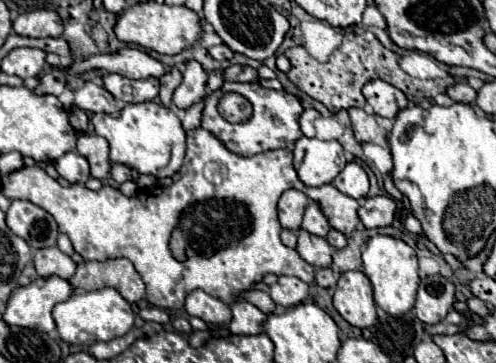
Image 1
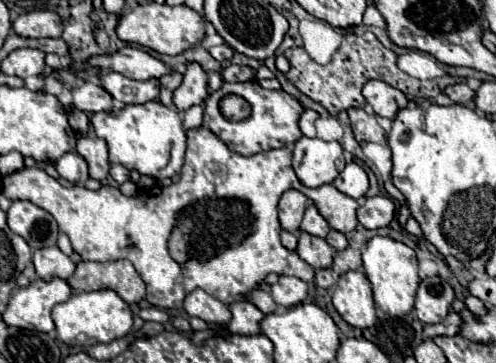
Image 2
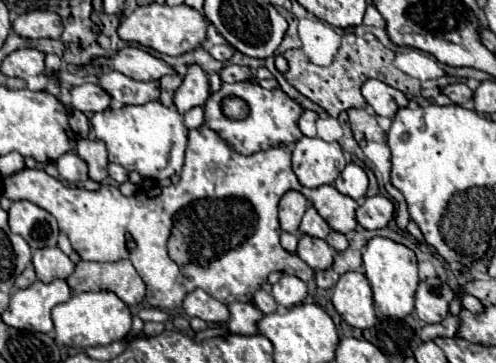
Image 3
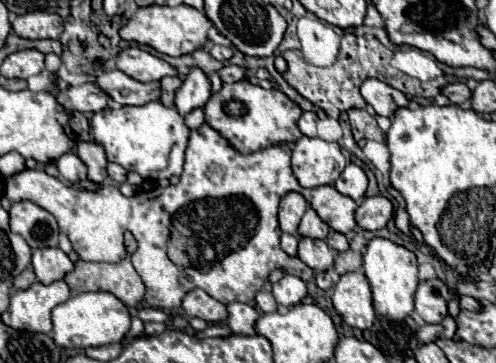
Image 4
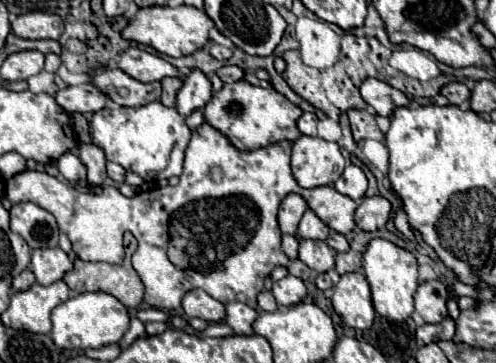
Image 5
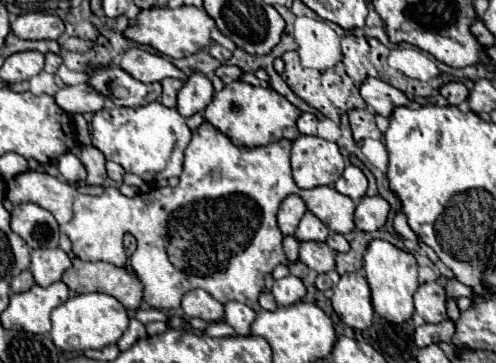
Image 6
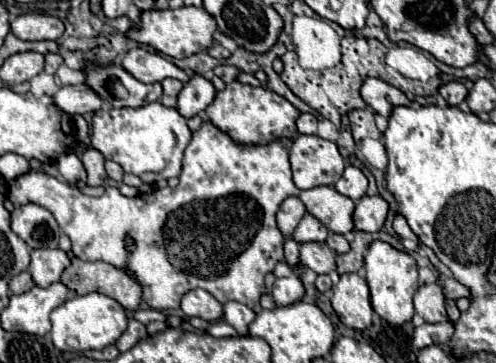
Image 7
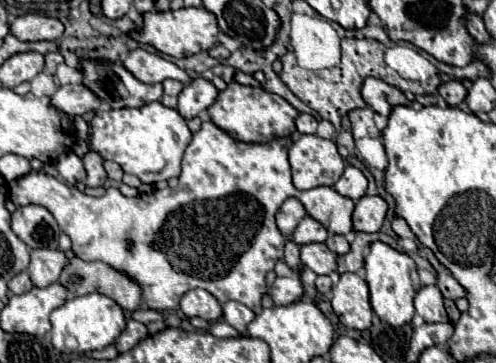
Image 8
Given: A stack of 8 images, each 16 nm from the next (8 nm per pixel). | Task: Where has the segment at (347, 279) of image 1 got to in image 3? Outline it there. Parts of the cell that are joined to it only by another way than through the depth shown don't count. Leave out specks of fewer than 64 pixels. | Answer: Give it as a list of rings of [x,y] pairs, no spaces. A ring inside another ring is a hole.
[[[346,272],[340,276],[332,294],[336,312],[354,328],[370,328],[376,322],[372,288],[364,272]]]

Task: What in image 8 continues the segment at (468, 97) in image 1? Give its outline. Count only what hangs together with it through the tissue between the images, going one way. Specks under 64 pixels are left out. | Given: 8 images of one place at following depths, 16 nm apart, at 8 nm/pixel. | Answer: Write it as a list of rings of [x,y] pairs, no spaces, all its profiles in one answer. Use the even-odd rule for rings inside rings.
[[[452,80],[452,82],[446,82],[438,88],[438,94],[442,94],[442,98],[450,104],[450,106],[462,106],[464,102],[464,96],[468,94],[468,90],[458,82],[458,80]]]

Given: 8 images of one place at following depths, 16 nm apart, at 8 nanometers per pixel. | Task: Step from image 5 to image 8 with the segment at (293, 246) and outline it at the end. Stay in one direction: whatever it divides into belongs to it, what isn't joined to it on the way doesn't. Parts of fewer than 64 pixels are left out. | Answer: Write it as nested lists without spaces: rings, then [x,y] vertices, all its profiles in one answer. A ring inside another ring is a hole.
[[[286,240],[286,246],[284,246],[284,262],[292,268],[292,270],[298,270],[302,268],[302,262],[300,262],[300,252],[298,252],[298,244],[292,244],[292,240]]]

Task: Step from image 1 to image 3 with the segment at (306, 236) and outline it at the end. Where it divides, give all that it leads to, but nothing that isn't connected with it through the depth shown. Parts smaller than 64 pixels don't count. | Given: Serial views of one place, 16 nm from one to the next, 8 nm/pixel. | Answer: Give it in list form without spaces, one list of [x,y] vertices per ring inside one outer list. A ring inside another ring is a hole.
[[[300,234],[296,254],[314,270],[328,270],[328,268],[332,268],[332,258],[334,258],[336,250],[332,246],[328,246],[326,240],[312,238],[308,234]]]

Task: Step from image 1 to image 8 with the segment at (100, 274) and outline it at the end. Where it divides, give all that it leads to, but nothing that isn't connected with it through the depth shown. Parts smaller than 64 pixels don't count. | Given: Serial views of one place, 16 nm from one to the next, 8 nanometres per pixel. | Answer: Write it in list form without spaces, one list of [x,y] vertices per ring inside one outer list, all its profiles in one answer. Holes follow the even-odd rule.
[[[72,258],[60,274],[60,284],[64,284],[72,296],[100,292],[116,300],[124,310],[136,310],[142,298],[140,286],[130,276],[124,276],[124,272],[104,262],[84,262],[80,258]]]

